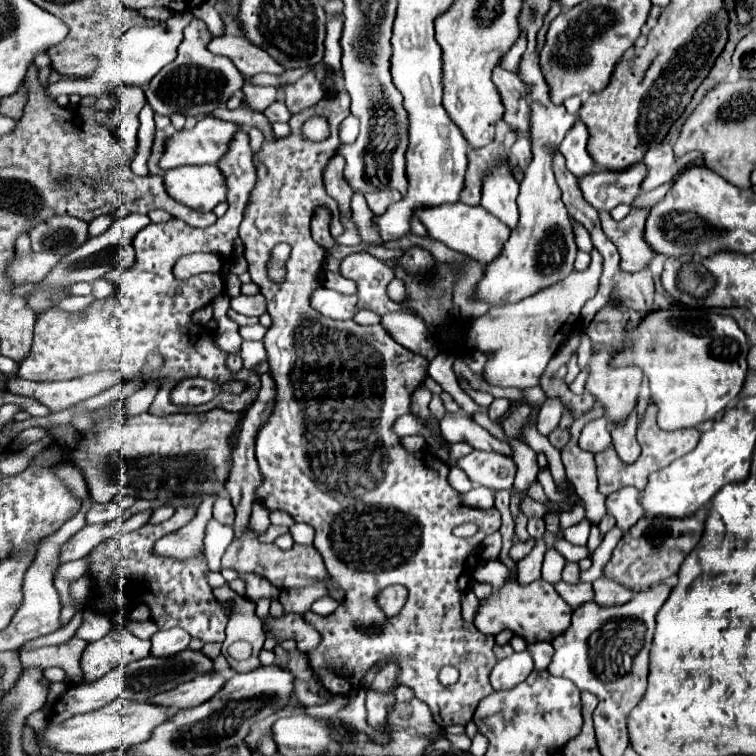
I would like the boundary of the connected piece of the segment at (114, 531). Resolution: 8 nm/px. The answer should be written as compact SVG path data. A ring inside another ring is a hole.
M113 520L107 524L87 524L81 532L77 532L67 544L63 544L61 548L61 556L59 562L71 562L77 558L85 558L97 544L105 542L107 538L113 538L121 532L121 524L123 520Z

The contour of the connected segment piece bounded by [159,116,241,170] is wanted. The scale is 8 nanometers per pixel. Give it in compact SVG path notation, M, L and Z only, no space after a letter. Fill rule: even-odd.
M205 116L197 122L195 128L191 130L181 130L177 134L173 134L167 140L167 148L165 154L159 162L159 166L163 170L171 170L177 166L185 166L185 164L215 164L217 160L221 160L231 144L231 140L235 138L235 134L241 130L239 124L235 122L227 122L227 120L219 120L215 116Z

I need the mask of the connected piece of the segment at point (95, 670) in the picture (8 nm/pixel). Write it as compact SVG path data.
M113 626L113 630L101 640L89 642L81 656L83 680L93 682L105 676L109 670L147 658L151 642L139 640L123 626Z

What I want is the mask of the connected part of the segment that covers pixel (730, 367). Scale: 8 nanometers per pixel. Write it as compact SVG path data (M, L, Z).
M675 304L669 308L655 308L647 316L641 316L637 326L627 330L625 346L619 350L619 354L615 354L611 364L637 366L643 370L649 380L651 402L657 406L657 424L663 430L673 432L681 428L693 428L705 420L713 420L739 396L747 374L747 352L749 340L733 316L713 312L711 308Z

